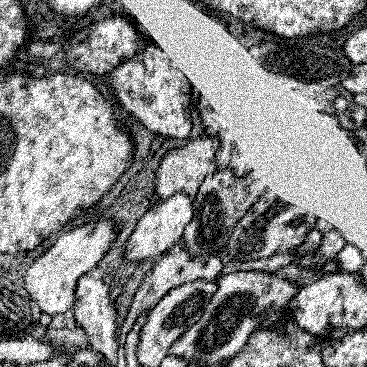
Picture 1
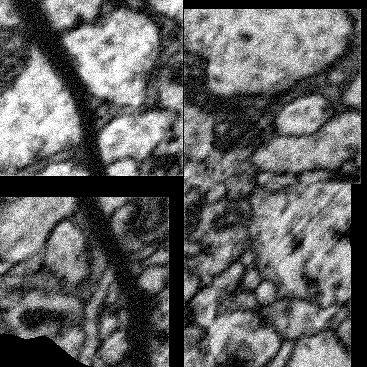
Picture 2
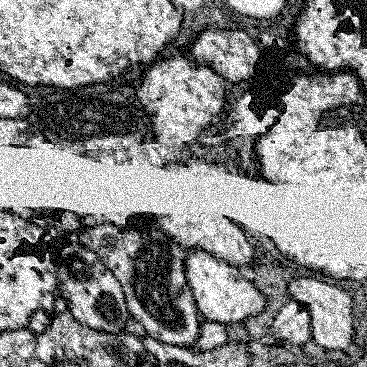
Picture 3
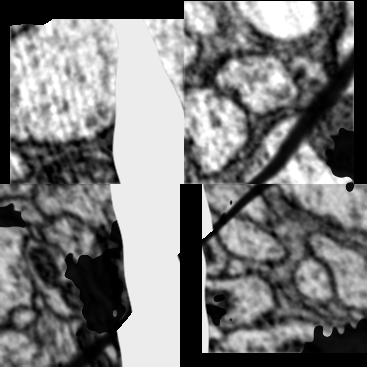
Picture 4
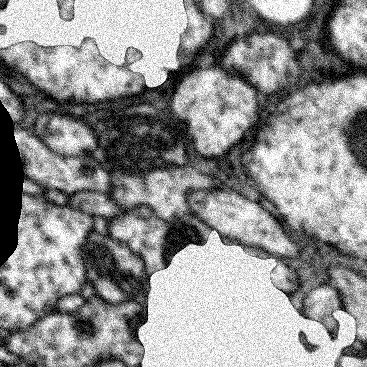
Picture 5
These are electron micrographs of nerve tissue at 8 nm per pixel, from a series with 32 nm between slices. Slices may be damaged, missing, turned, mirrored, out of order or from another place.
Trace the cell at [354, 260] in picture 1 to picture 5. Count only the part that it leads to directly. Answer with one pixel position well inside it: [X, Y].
[69, 303]

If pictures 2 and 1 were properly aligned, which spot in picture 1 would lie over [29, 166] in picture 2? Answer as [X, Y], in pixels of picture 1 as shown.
[37, 246]

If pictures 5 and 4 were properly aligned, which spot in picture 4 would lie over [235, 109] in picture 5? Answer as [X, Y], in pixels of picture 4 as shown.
[228, 127]

